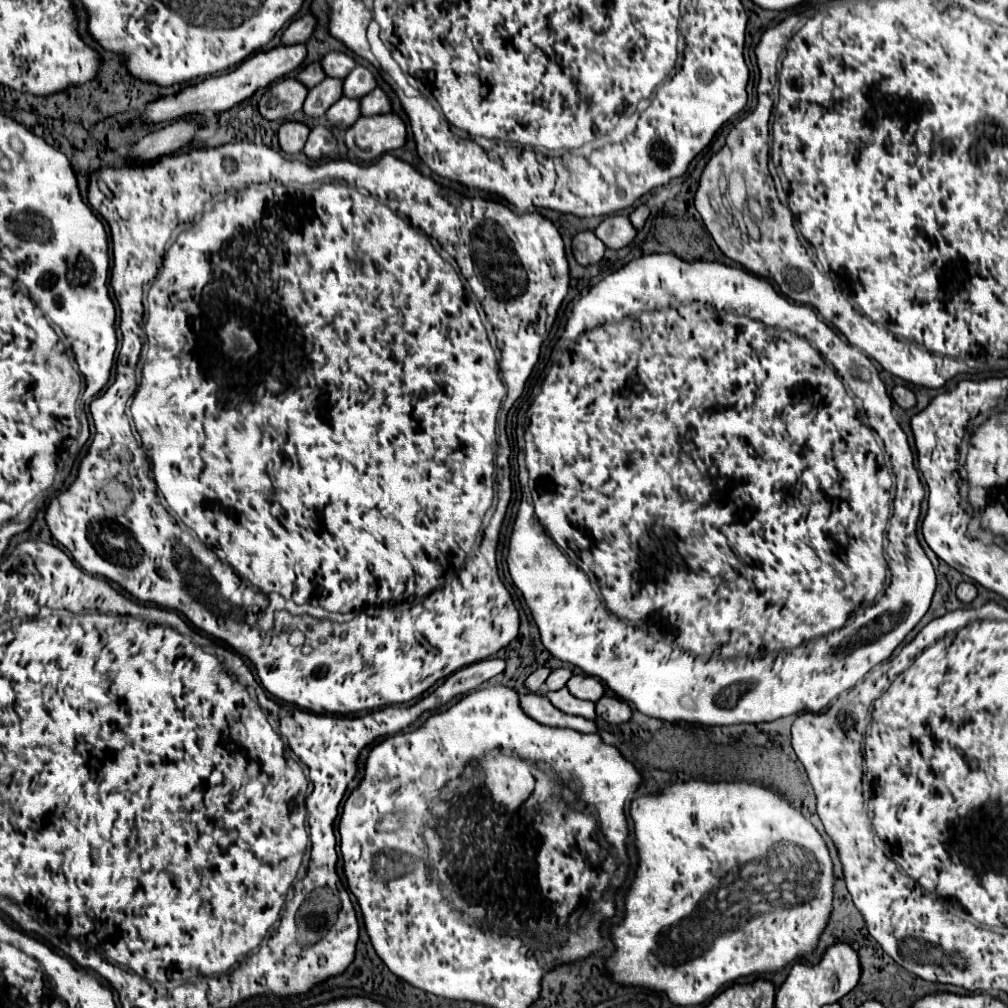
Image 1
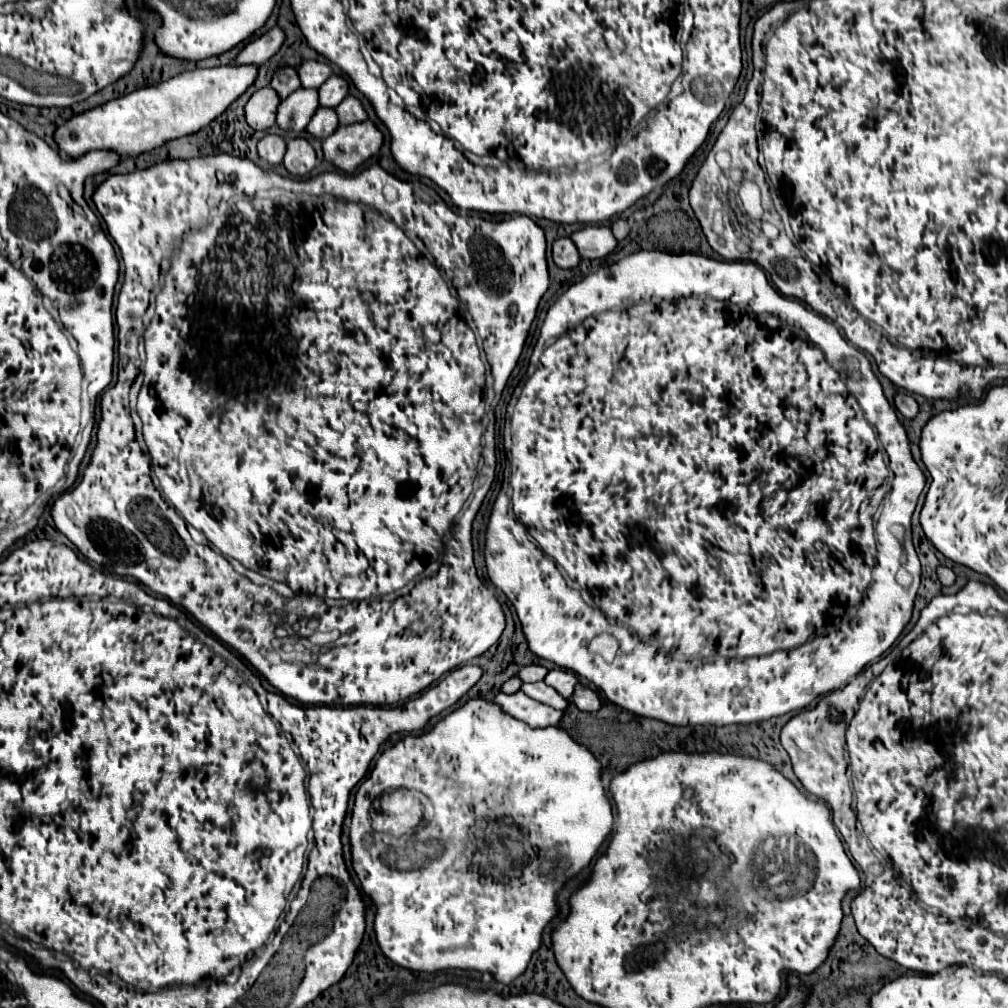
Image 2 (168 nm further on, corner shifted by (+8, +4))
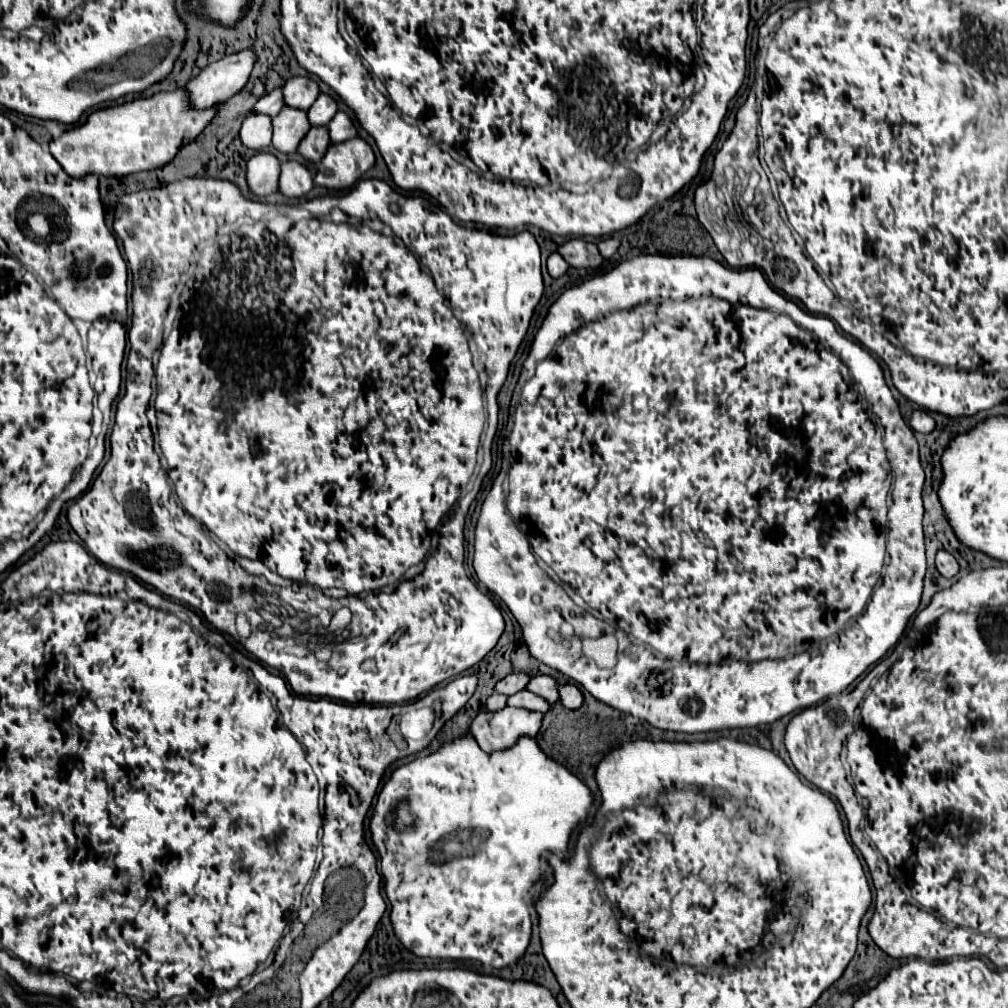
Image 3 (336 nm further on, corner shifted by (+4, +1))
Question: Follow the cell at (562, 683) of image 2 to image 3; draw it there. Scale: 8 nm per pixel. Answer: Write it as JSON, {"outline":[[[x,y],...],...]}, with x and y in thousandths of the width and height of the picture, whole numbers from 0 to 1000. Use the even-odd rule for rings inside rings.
{"outline":[[[532,670],[532,672],[526,672],[522,684],[528,686],[530,689],[536,689],[538,693],[544,693],[544,697],[548,699],[554,695],[552,682],[554,682],[554,678],[546,670]]]}

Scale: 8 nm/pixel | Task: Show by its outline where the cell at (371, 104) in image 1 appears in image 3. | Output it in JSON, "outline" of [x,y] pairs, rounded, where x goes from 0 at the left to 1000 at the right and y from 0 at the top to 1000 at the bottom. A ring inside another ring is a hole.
{"outline":[[[337,110],[337,112],[325,122],[325,134],[327,134],[327,142],[339,142],[339,140],[345,140],[345,138],[353,136],[353,128],[351,128],[349,116]]]}

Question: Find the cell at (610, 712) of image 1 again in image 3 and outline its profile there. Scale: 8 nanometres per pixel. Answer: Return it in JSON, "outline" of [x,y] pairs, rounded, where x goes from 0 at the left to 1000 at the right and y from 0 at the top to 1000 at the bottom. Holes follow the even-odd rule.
{"outline":[[[554,680],[556,686],[556,697],[562,703],[573,703],[577,699],[577,688],[571,680]]]}

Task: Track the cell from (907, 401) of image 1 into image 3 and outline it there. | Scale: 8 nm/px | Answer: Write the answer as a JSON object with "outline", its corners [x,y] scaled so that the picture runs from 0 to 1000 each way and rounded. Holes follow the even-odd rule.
{"outline":[[[907,408],[905,410],[905,414],[903,414],[903,424],[907,426],[907,428],[911,428],[911,430],[925,430],[927,428],[927,424],[929,424],[929,420],[927,420],[927,416],[919,410],[919,408]]]}

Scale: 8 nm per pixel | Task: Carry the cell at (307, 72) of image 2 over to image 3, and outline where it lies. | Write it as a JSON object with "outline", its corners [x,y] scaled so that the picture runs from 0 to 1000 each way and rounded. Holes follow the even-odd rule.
{"outline":[[[290,76],[280,86],[282,104],[300,110],[306,110],[306,106],[313,100],[315,92],[315,84],[308,76]]]}

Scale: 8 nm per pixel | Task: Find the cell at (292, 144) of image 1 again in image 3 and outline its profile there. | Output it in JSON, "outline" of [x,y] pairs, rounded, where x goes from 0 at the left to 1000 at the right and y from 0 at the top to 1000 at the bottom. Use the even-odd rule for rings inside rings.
{"outline":[[[258,150],[254,152],[244,166],[244,182],[254,195],[266,195],[276,188],[276,174],[278,174],[278,160]]]}

